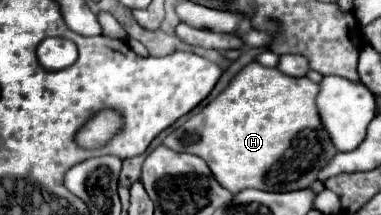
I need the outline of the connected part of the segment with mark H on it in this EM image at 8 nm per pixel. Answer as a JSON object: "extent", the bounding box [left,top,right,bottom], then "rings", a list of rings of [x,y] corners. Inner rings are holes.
{"extent":[164,62,338,194],"rings":[[[252,62],[200,114],[178,126],[164,146],[204,158],[216,180],[232,194],[246,188],[268,192],[308,188],[320,168],[338,154],[316,108],[318,92],[320,86],[308,78],[292,78],[278,68]],[[278,160],[280,172],[270,172]]]}

